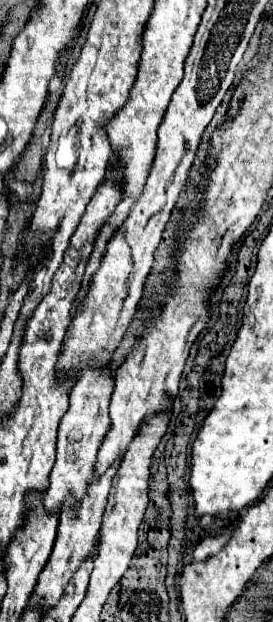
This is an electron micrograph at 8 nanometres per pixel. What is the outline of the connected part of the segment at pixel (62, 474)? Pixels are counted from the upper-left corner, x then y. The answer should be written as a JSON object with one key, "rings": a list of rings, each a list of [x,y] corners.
{"rings":[[[84,369],[76,381],[76,385],[70,391],[70,407],[60,419],[58,425],[58,441],[56,441],[56,463],[50,473],[50,485],[44,495],[44,509],[48,515],[60,513],[66,499],[74,497],[74,503],[82,499],[86,493],[86,487],[90,485],[92,469],[96,463],[96,453],[104,441],[104,435],[110,427],[110,417],[108,417],[108,403],[112,395],[114,379],[108,373],[108,369]]]}

